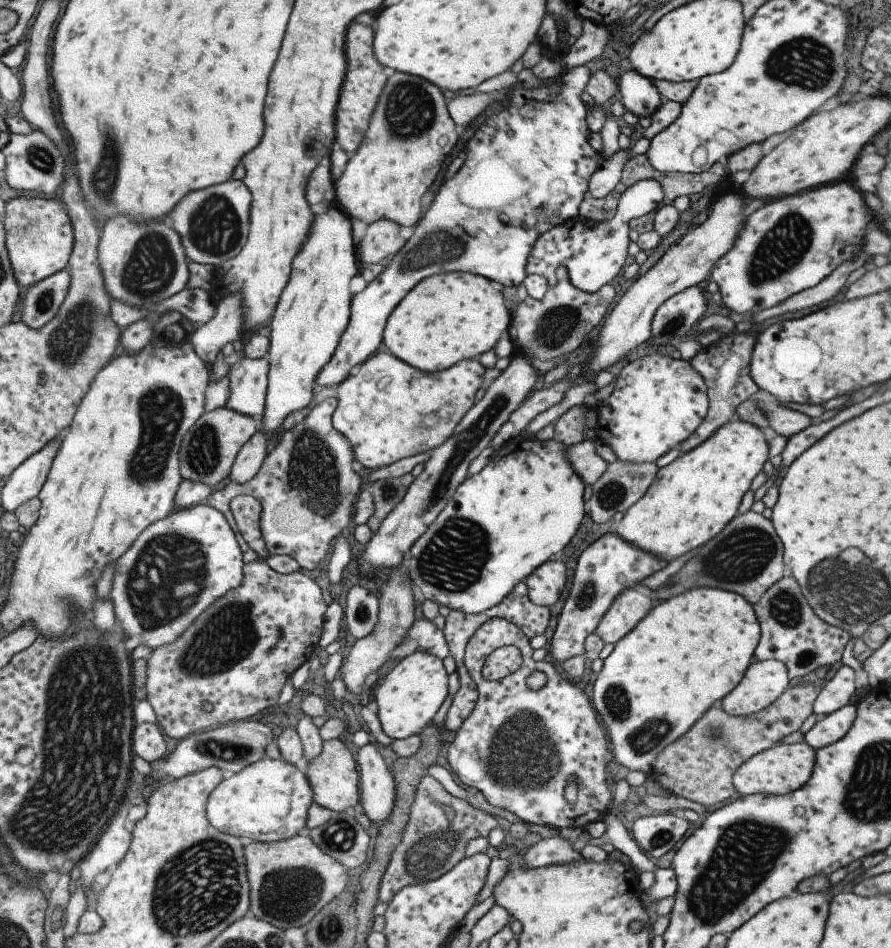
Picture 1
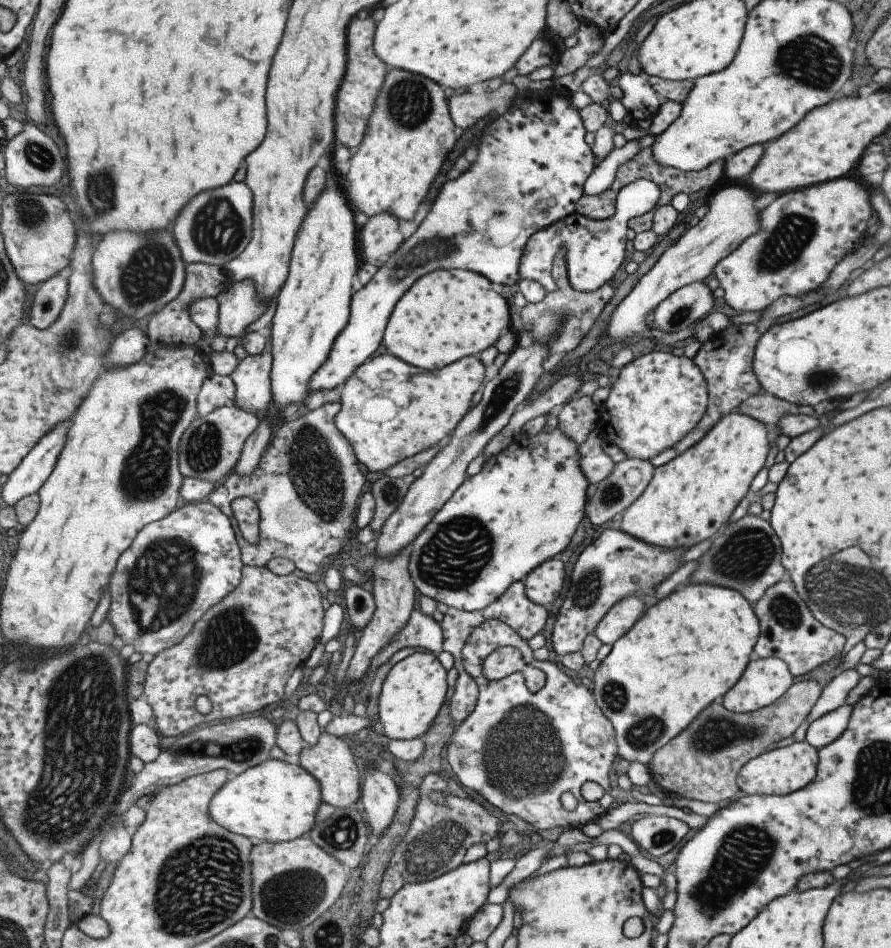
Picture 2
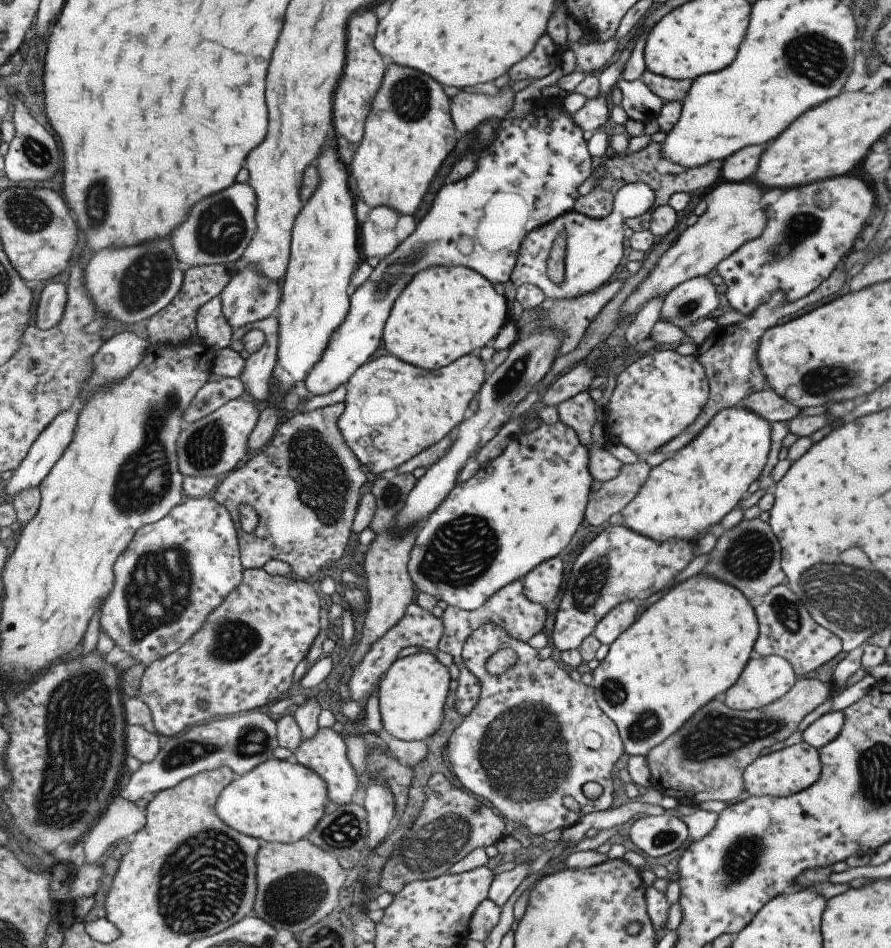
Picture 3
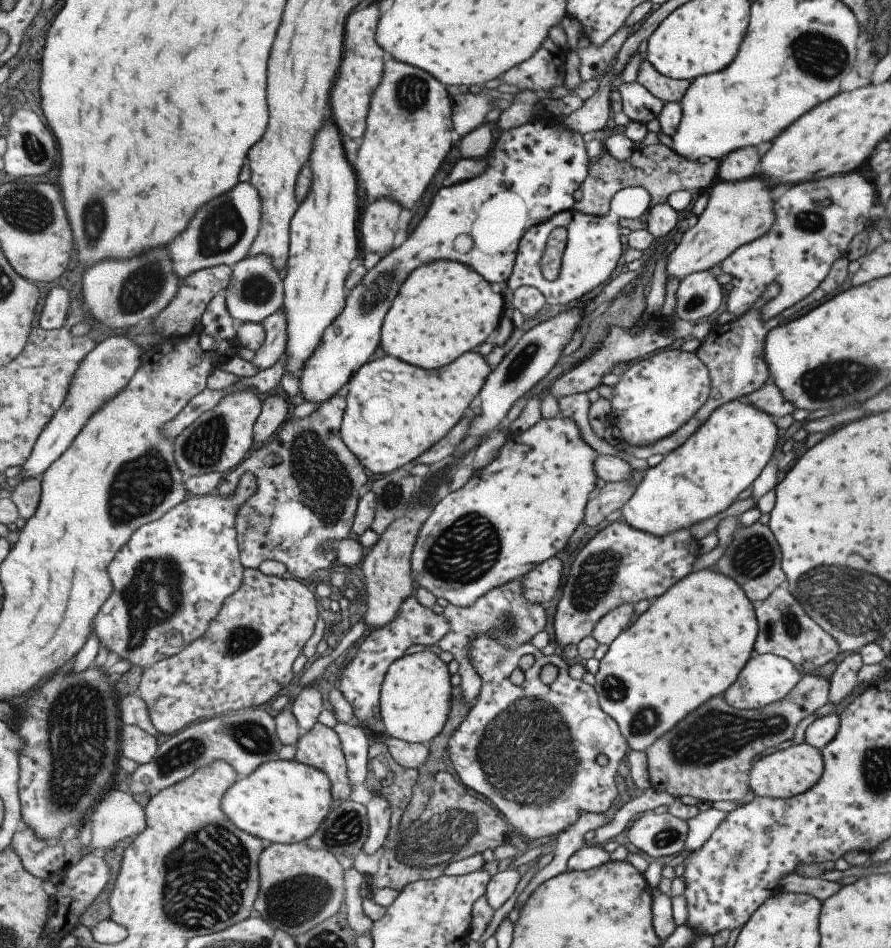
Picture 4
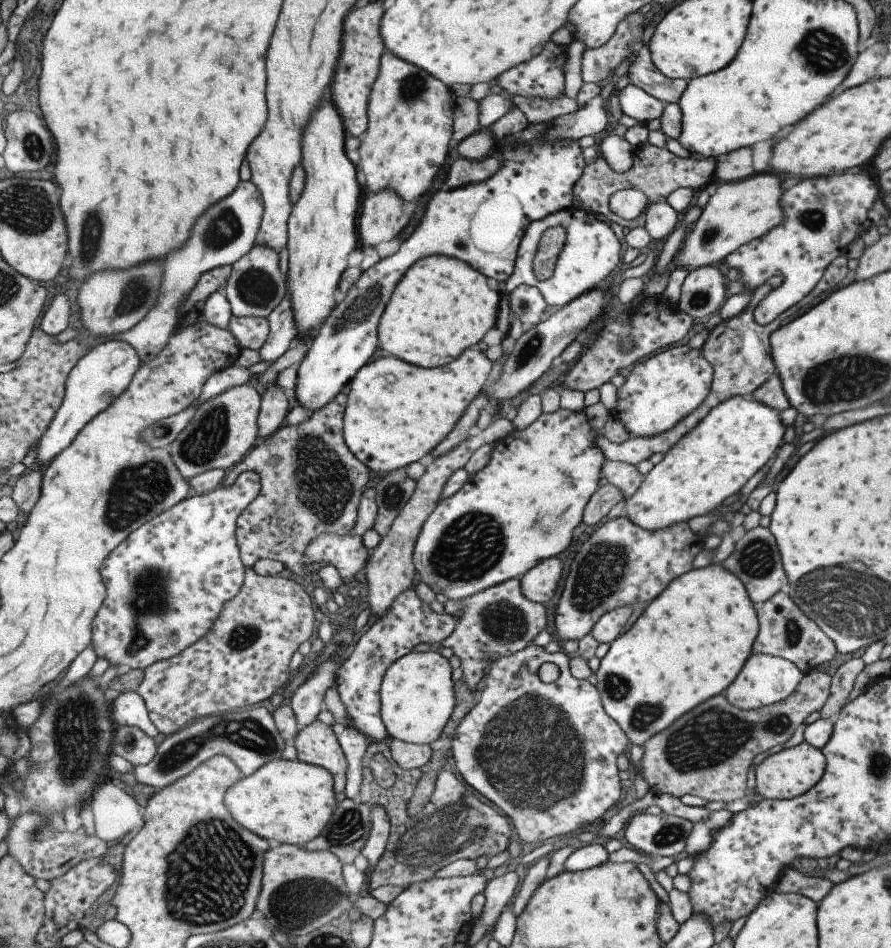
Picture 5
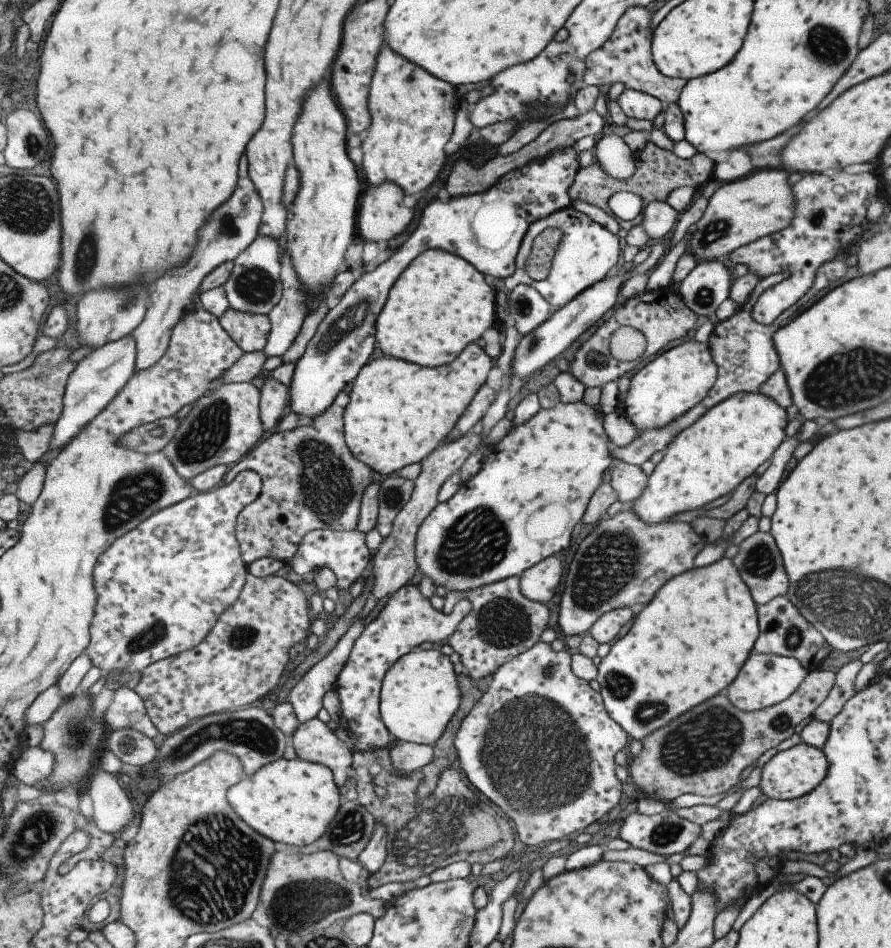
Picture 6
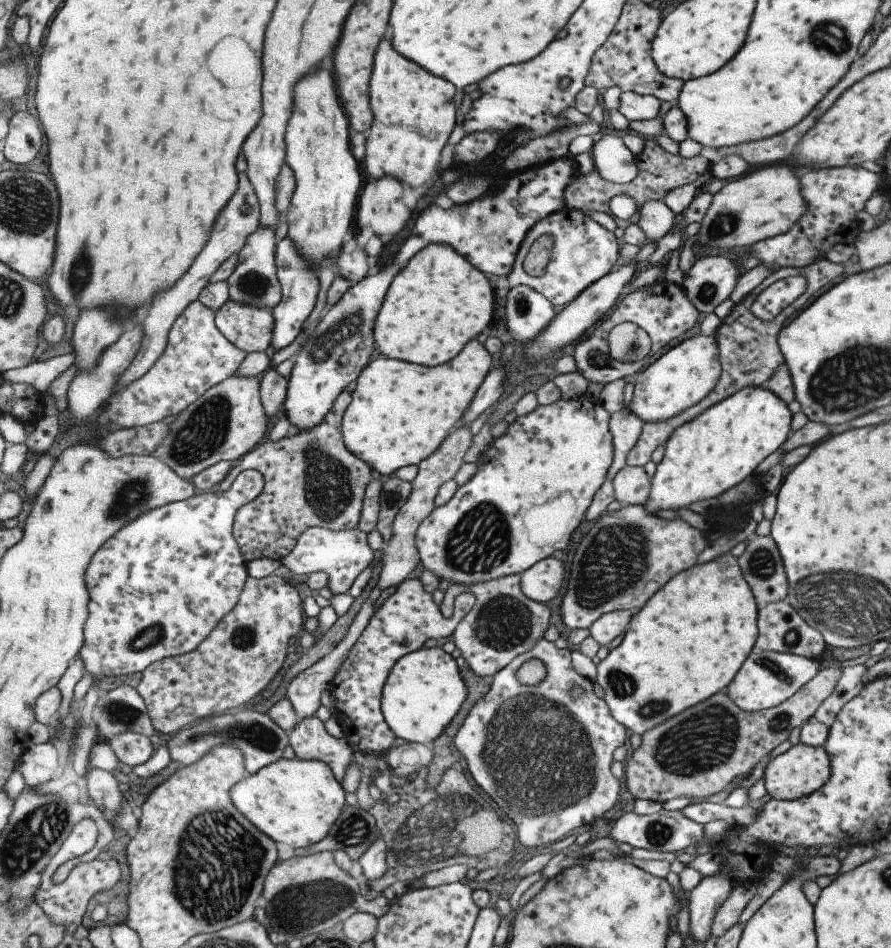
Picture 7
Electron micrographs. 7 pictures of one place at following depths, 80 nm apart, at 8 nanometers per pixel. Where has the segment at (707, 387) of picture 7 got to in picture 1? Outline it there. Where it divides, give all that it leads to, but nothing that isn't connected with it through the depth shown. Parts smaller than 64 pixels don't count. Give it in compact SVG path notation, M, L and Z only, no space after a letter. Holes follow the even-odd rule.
M649 354L627 361L609 397L595 406L595 440L609 446L619 461L653 463L670 448L677 448L699 426L707 409L704 380L689 361Z

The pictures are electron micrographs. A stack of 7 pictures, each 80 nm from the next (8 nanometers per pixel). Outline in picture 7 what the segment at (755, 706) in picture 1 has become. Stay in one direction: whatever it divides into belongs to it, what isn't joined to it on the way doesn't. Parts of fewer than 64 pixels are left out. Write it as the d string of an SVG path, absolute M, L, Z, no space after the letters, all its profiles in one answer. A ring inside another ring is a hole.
M753 646L725 693L742 711L755 712L768 709L795 694L808 680L819 672L820 661L791 653L764 651Z

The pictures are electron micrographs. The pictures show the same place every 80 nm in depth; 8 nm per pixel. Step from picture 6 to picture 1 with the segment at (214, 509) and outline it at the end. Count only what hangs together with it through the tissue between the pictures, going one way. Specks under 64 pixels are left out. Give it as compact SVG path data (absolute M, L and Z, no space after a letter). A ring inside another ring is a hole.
M207 503L177 508L167 518L147 527L114 566L111 600L124 637L139 636L140 644L153 651L163 644L175 642L213 602L217 602L229 590L241 586L245 566L237 536L223 512Z

